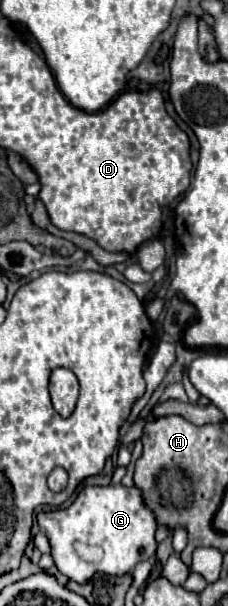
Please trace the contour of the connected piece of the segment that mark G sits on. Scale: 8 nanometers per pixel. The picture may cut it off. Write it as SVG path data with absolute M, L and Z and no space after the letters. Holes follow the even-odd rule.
M109 484L109 486L85 486L70 506L51 510L51 512L39 512L37 522L49 538L51 558L53 558L57 570L75 582L89 582L93 578L93 574L97 574L97 572L109 574L109 576L129 574L137 562L151 558L157 550L157 542L155 542L157 518L147 508L147 504L143 502L143 492L137 486L133 486L133 488L127 488L123 484L119 484L119 486L113 486L113 484ZM91 550L99 550L101 556L97 560L89 560L87 554Z

